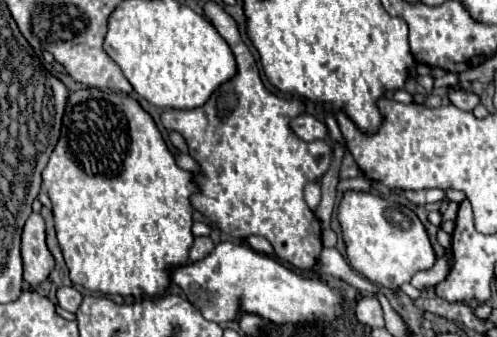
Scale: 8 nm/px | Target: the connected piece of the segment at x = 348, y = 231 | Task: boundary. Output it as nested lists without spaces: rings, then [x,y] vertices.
[[[346,191],[338,207],[338,221],[346,241],[348,263],[376,285],[400,287],[402,283],[409,283],[414,273],[432,269],[436,263],[426,227],[406,205],[396,205],[370,193]]]

